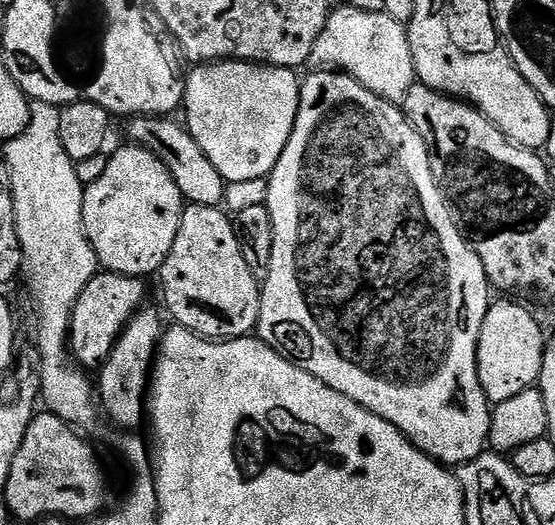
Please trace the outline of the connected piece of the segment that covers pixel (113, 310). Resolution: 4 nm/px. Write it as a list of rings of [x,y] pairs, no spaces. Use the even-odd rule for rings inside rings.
[[[100,272],[77,296],[77,304],[71,313],[71,332],[69,335],[69,353],[80,367],[98,368],[115,347],[115,341],[124,328],[131,323],[131,317],[144,309],[148,283],[142,278]]]

